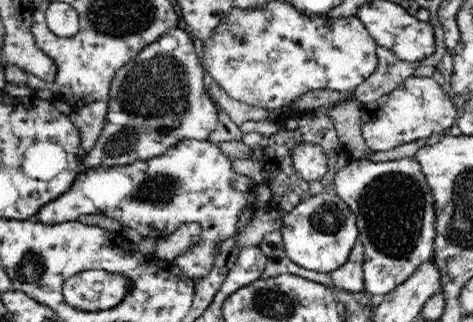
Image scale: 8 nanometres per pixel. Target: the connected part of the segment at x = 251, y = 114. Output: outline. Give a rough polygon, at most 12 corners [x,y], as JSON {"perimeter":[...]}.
{"perimeter":[[210,80],[209,93],[236,126],[268,120],[268,111],[238,101]]}

